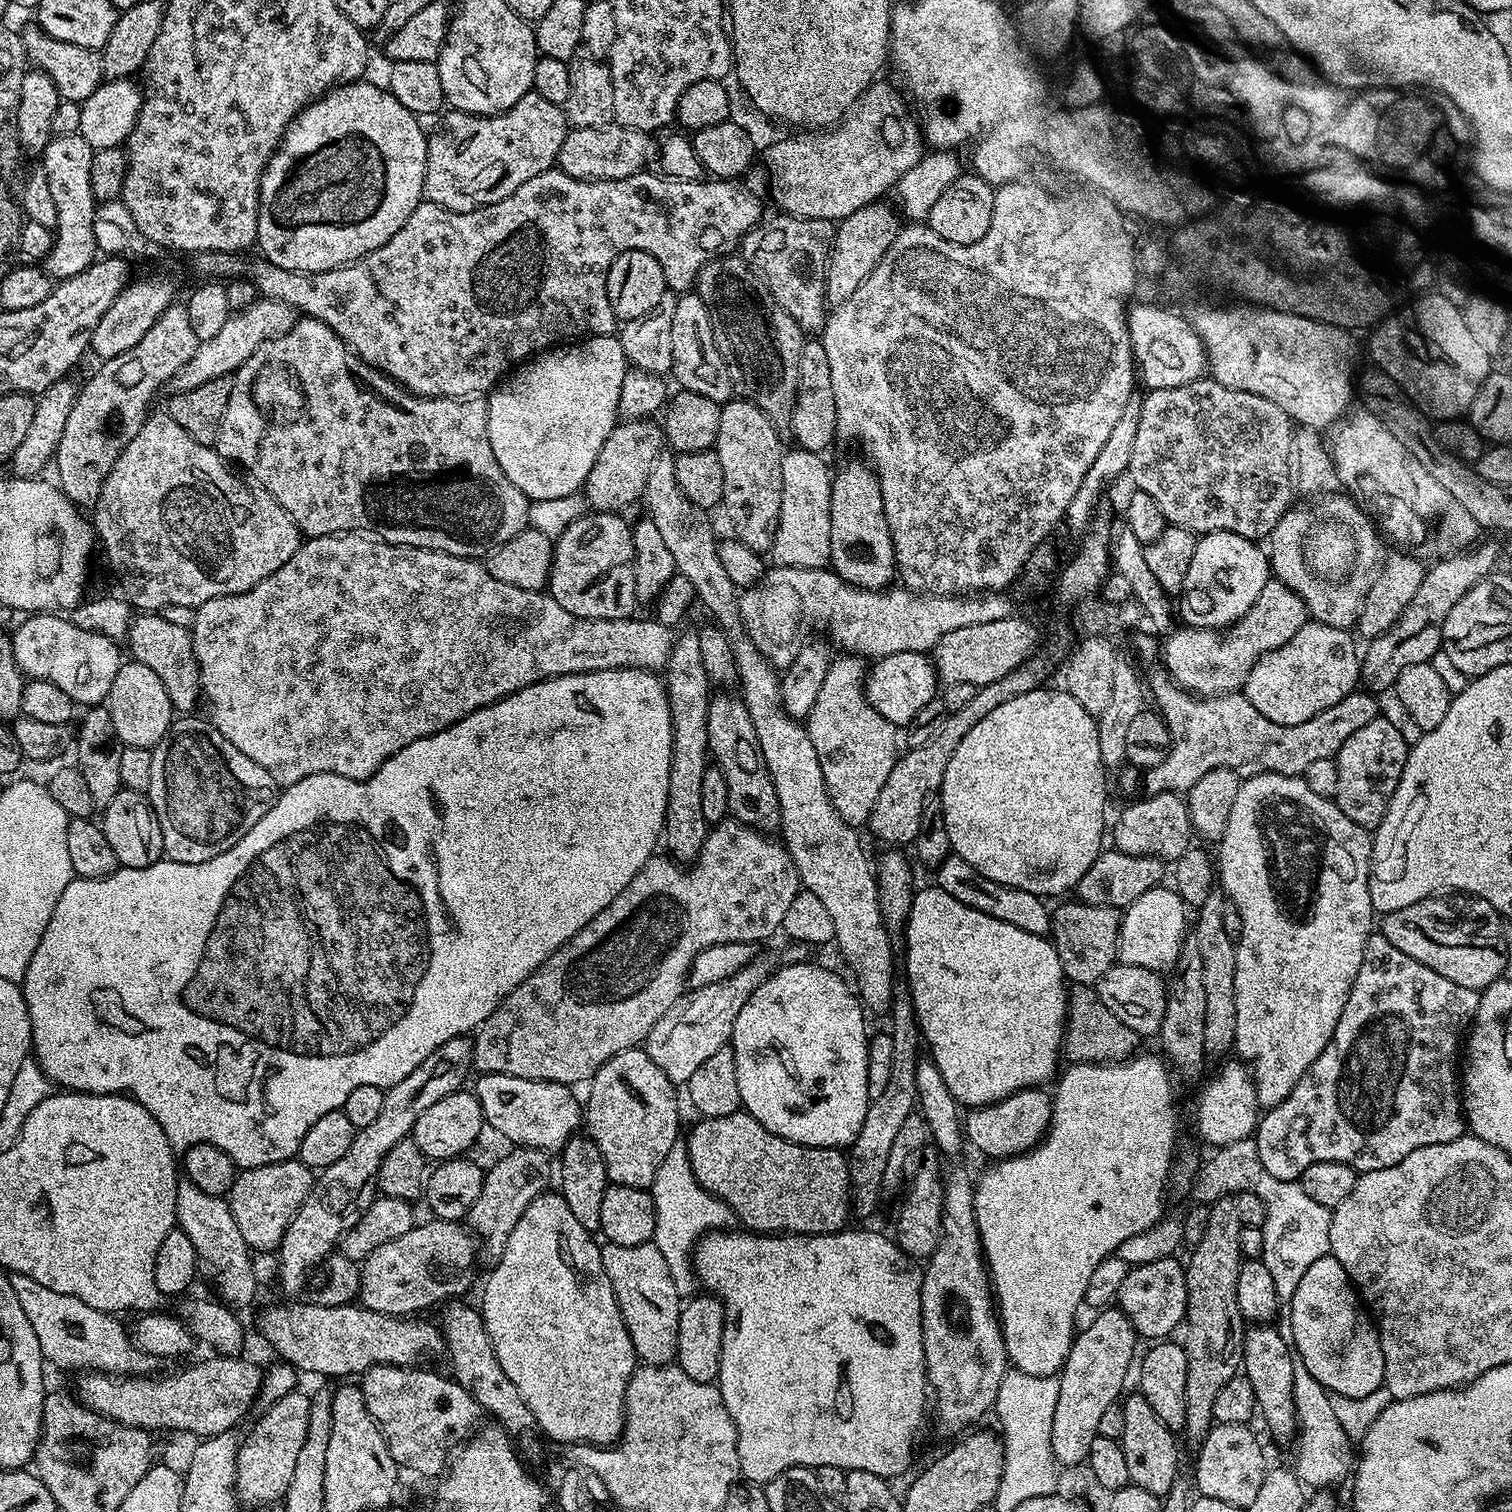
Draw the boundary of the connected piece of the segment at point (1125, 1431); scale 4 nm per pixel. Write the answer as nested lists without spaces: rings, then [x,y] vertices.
[[[1139,1394],[1125,1395],[1122,1400],[1126,1426],[1122,1426],[1119,1438],[1122,1450],[1126,1454],[1126,1466],[1130,1469],[1130,1482],[1142,1490],[1150,1490],[1150,1494],[1164,1497],[1174,1486],[1176,1477],[1181,1475],[1180,1448],[1176,1445],[1177,1433],[1168,1429],[1166,1422],[1154,1414],[1150,1402]]]

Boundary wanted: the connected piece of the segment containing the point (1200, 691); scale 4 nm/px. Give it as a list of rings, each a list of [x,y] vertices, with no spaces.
[[[1270,578],[1258,594],[1258,602],[1246,610],[1246,614],[1235,624],[1226,628],[1177,627],[1162,640],[1162,664],[1168,675],[1180,688],[1201,698],[1218,696],[1221,692],[1238,692],[1243,689],[1250,670],[1270,650],[1278,650],[1303,624],[1309,623],[1308,608],[1302,598],[1290,586]]]

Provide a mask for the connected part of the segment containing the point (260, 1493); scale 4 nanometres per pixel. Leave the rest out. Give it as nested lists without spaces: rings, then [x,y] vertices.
[[[303,1390],[288,1392],[286,1398],[278,1398],[268,1408],[263,1409],[256,1420],[256,1425],[240,1441],[238,1458],[236,1459],[236,1498],[241,1505],[248,1508],[264,1508],[267,1504],[283,1501],[290,1486],[290,1478],[294,1475],[294,1465],[297,1462],[297,1455],[301,1451],[302,1442],[305,1441],[307,1414],[310,1410],[309,1393]]]

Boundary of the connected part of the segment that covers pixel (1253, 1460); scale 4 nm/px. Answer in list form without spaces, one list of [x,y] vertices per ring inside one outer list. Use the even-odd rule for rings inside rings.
[[[1216,1424],[1208,1431],[1207,1438],[1195,1453],[1196,1480],[1194,1476],[1194,1488],[1199,1495],[1218,1498],[1218,1502],[1230,1502],[1230,1506],[1238,1506],[1242,1510],[1251,1506],[1254,1498],[1257,1497],[1258,1490],[1261,1489],[1266,1465],[1264,1466],[1264,1452],[1260,1449],[1260,1444],[1250,1429],[1248,1424]]]

